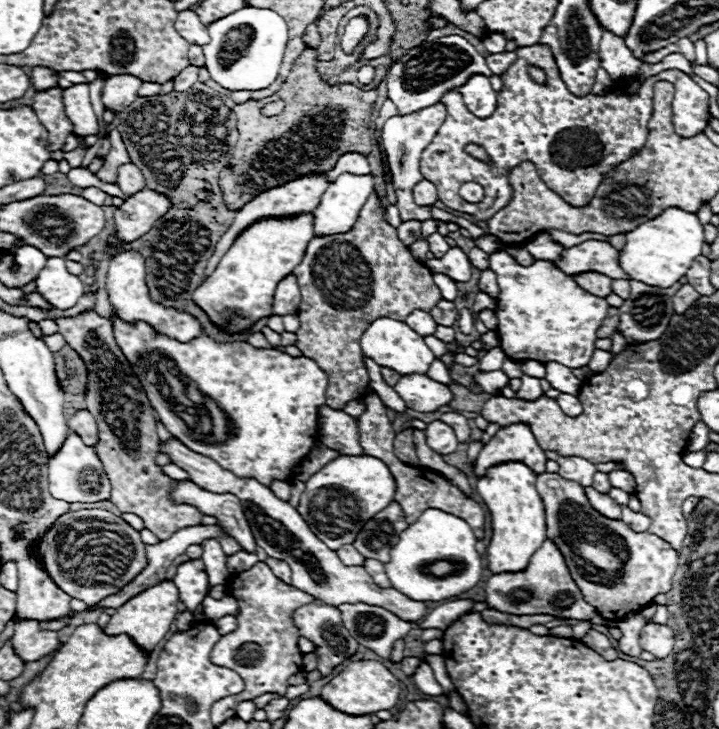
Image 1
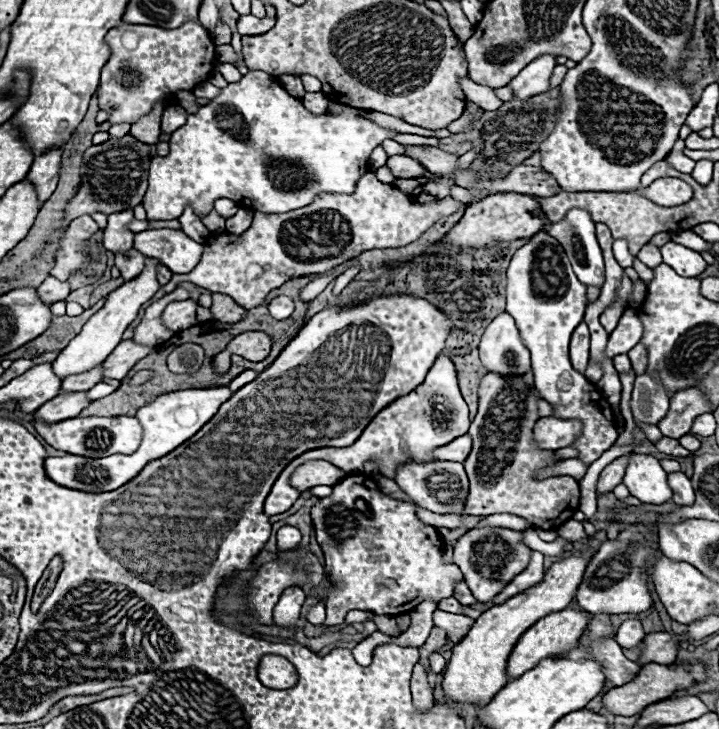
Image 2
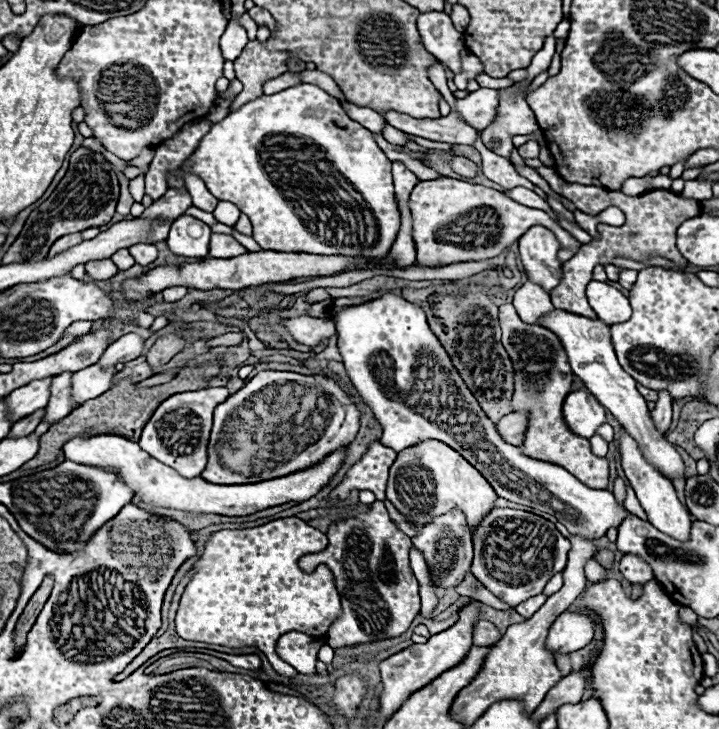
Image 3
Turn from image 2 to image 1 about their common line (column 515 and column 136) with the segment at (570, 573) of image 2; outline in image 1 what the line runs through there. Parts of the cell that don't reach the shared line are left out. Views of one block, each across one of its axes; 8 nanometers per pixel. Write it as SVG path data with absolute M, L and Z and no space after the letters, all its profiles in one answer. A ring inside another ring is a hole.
M164 580L148 590L144 590L142 594L134 596L132 600L128 600L124 606L120 606L116 610L116 614L112 614L110 622L106 628L102 628L108 636L118 636L118 634L128 634L134 644L138 648L142 648L146 654L152 654L154 648L158 646L158 642L166 636L170 624L174 622L176 614L178 614L178 590L174 586L174 582Z

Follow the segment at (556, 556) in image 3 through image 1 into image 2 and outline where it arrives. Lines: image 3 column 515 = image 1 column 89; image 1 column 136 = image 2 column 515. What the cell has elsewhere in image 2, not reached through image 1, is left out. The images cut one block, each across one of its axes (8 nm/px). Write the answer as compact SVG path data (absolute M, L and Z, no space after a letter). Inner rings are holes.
M472 528L458 540L452 558L454 564L462 570L466 584L470 586L476 600L492 600L506 586L506 582L510 582L510 578L526 568L530 560L530 548L524 546L520 540L522 534L508 528Z

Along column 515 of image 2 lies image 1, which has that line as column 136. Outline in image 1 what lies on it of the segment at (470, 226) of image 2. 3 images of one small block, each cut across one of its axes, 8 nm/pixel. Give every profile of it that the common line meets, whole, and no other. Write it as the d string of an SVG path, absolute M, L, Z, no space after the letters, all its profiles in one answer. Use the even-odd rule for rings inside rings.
M142 190L128 196L126 202L114 212L118 238L122 238L122 242L138 240L152 228L158 218L166 214L168 208L170 202L154 190Z

